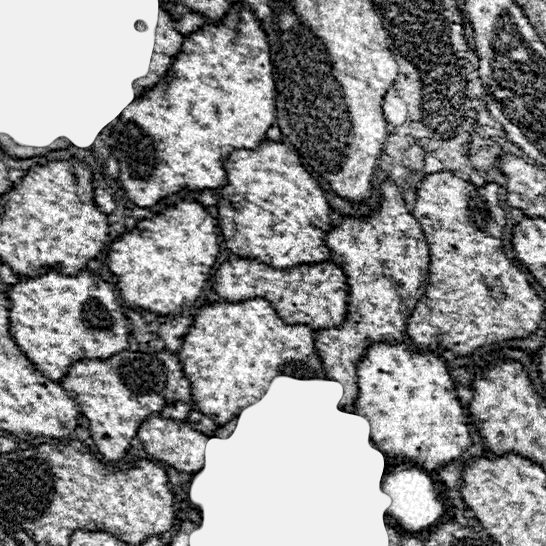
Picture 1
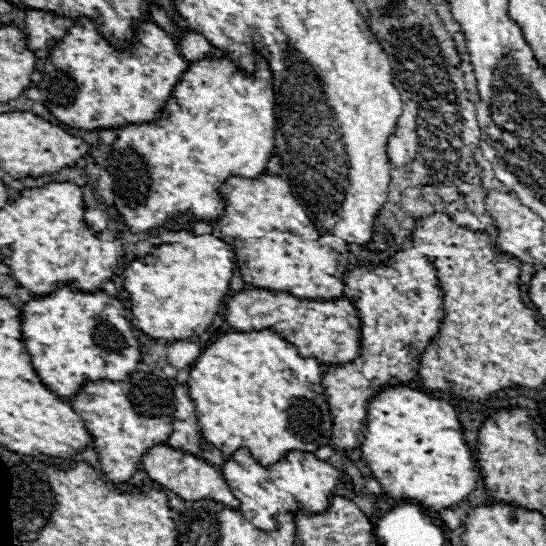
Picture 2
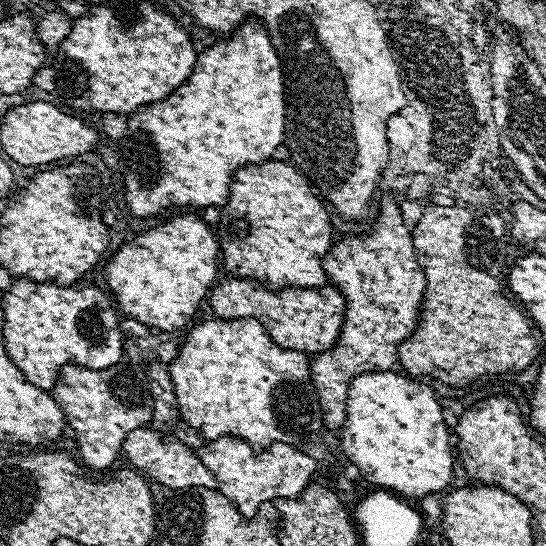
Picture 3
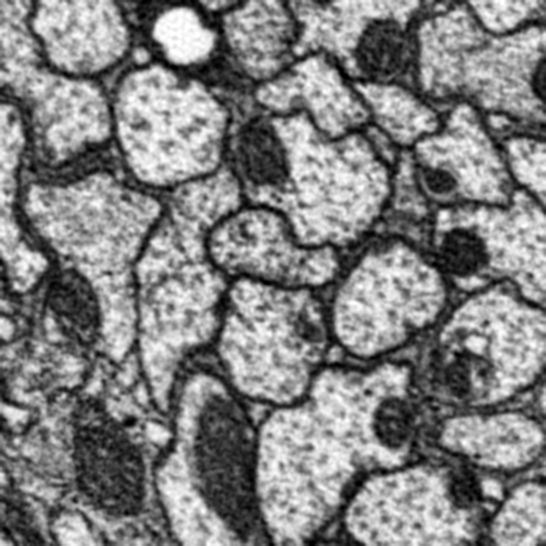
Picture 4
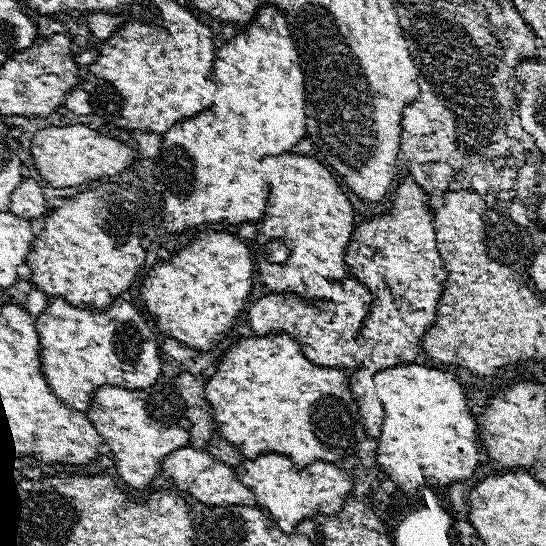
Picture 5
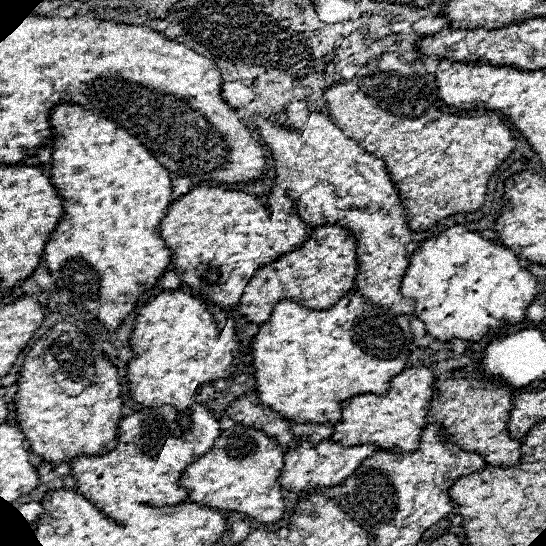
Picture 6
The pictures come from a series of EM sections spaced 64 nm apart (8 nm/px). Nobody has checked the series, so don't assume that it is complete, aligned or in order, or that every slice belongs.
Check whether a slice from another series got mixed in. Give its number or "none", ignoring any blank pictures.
none

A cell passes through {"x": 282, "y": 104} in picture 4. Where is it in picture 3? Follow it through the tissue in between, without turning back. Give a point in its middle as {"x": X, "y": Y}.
{"x": 246, "y": 480}

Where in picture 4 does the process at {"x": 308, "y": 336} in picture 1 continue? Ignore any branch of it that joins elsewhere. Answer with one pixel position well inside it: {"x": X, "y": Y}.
{"x": 331, "y": 190}

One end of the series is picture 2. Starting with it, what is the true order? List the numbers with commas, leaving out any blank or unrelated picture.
2, 1, 3, 5, 6, 4

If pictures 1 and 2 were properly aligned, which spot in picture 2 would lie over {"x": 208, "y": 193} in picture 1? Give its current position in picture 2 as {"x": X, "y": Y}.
{"x": 201, "y": 216}

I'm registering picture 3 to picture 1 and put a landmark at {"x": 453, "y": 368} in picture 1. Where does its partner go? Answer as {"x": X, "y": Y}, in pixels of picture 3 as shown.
{"x": 446, "y": 405}

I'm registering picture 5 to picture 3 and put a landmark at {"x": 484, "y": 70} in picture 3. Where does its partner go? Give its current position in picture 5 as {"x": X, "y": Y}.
{"x": 505, "y": 64}

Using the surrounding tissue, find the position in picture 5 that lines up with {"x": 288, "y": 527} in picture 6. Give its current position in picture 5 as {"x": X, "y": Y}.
{"x": 135, "y": 495}

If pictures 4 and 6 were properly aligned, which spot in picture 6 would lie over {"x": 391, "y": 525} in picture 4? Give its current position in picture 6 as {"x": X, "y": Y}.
{"x": 2, "y": 200}

